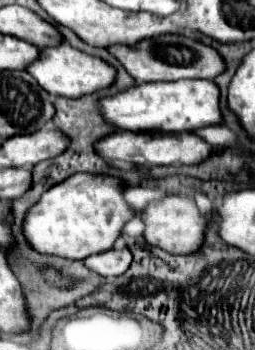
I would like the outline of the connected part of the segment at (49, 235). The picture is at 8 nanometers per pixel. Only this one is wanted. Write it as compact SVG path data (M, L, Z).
M75 174L67 178L67 182L55 184L27 210L23 236L39 254L83 260L109 250L119 238L123 224L133 216L135 212L125 204L123 188L117 178Z

